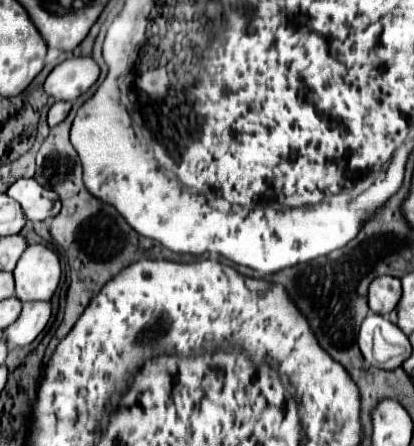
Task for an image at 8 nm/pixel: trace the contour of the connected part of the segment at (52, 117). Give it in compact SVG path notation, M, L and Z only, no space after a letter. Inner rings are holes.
M57 101L57 103L53 103L53 107L49 109L49 117L47 117L47 121L49 121L49 127L55 127L57 123L61 123L65 117L67 117L67 113L71 111L71 101Z

